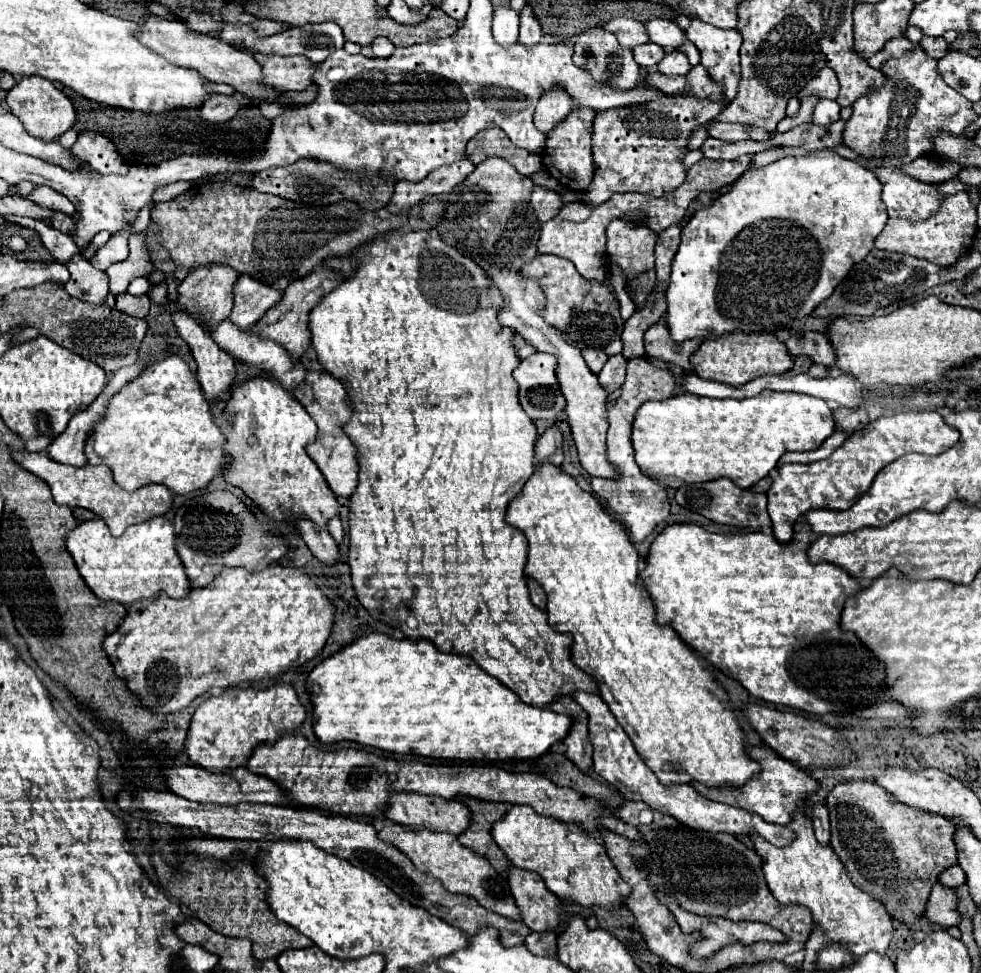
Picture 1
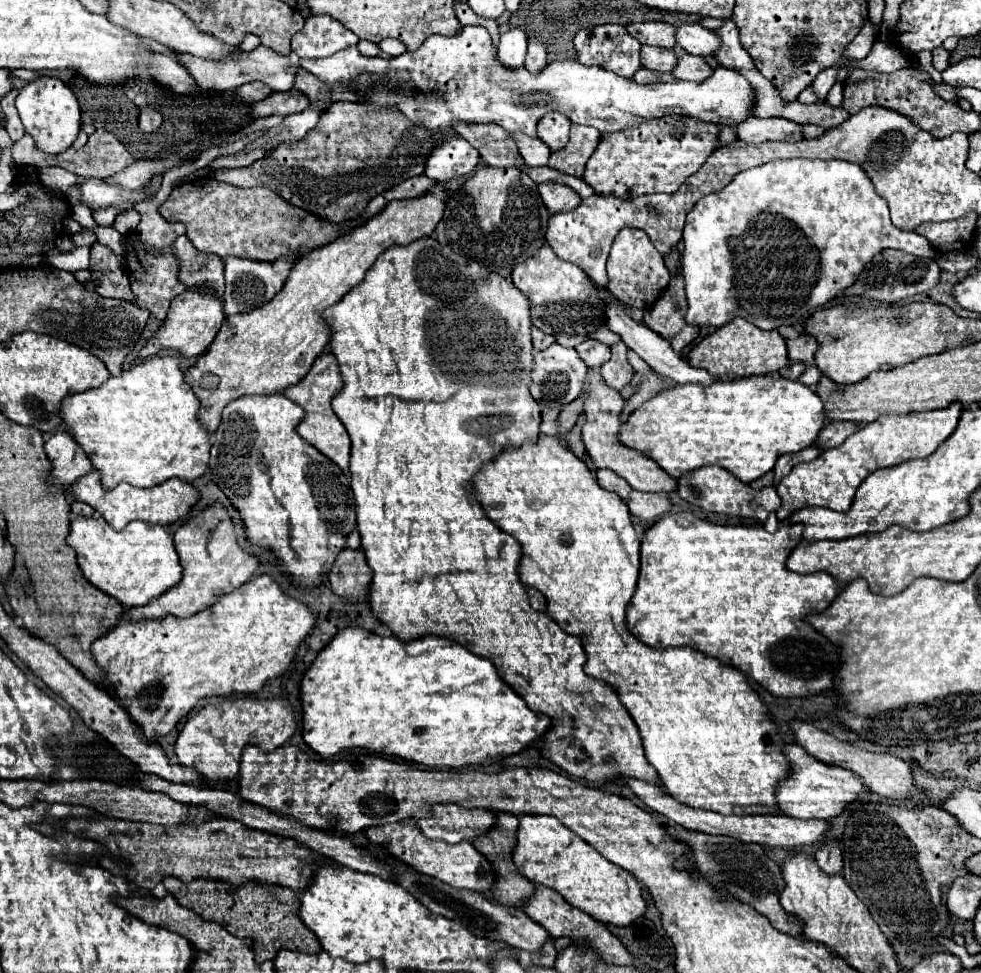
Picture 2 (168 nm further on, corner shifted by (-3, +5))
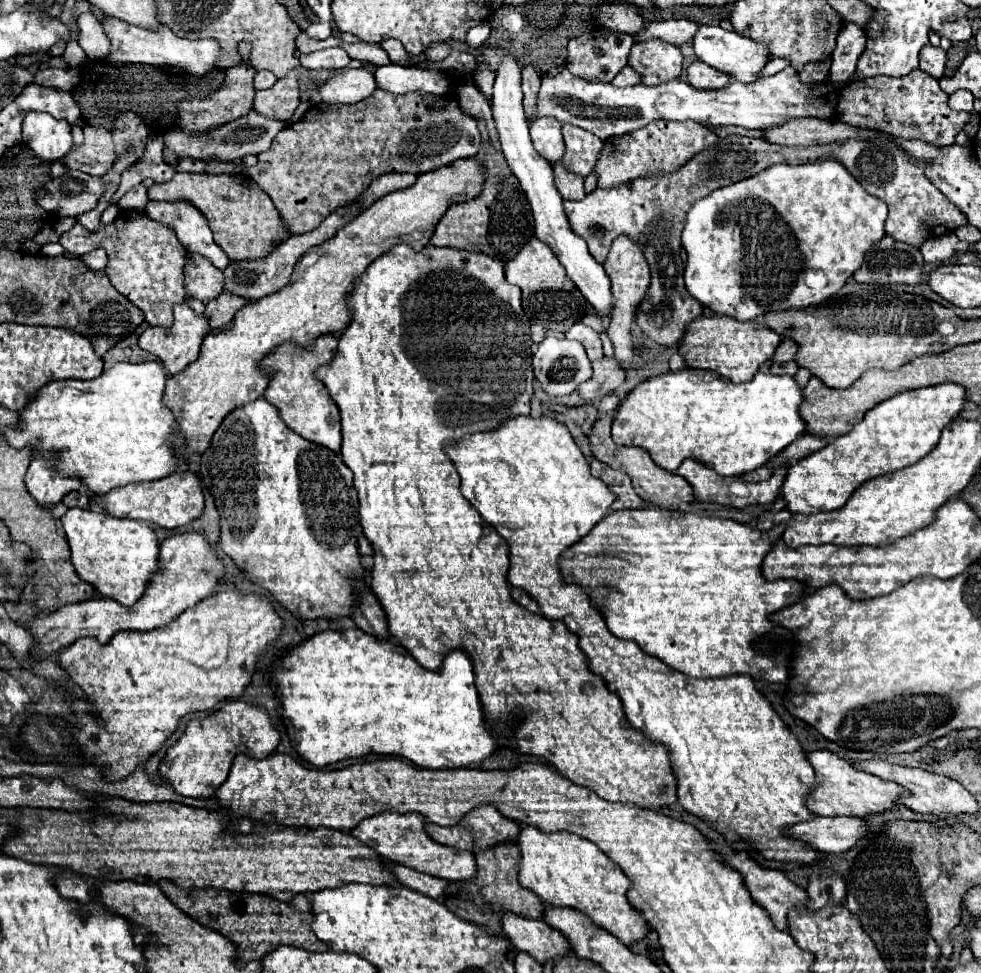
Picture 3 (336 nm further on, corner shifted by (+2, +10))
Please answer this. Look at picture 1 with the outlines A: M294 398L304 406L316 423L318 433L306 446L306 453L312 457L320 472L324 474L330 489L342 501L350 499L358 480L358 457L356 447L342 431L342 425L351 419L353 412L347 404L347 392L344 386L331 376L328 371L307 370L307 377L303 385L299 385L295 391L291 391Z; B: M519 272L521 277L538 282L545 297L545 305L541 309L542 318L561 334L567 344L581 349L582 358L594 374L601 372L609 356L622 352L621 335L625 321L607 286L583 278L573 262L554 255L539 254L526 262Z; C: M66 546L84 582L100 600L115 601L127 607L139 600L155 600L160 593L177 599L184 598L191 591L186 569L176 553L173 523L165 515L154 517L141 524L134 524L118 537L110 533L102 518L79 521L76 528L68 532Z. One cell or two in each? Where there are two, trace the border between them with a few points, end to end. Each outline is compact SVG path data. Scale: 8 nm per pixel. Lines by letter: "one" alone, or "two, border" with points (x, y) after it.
A: one
B: two, border (581, 350), (588, 347), (598, 347), (608, 356)
C: one

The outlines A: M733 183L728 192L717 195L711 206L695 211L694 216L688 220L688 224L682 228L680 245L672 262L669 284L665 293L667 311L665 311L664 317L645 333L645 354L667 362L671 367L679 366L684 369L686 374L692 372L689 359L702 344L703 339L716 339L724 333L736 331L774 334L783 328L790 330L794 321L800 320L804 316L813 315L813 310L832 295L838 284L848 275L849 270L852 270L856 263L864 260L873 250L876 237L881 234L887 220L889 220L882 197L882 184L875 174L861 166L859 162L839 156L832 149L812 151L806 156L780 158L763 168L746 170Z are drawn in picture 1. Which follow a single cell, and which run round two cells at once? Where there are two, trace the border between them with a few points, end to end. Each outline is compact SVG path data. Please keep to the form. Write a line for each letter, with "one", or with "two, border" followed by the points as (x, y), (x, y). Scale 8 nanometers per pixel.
A: two, border (664, 317), (668, 332), (676, 341), (692, 337), (702, 339)

